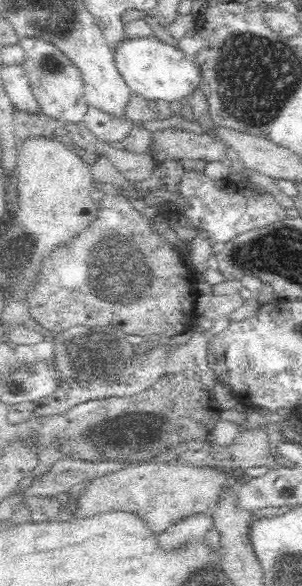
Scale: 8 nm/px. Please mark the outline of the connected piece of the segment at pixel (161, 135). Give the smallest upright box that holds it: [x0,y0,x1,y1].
[147,127,224,165]

